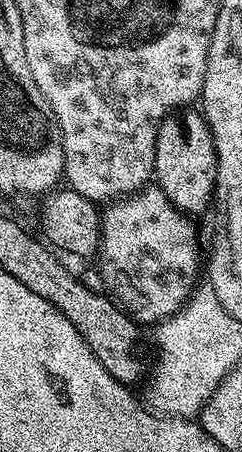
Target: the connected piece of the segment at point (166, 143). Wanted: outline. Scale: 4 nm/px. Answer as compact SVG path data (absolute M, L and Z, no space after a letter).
M179 110L168 116L160 124L157 134L154 183L167 195L175 208L195 218L212 207L216 178L215 147L207 119L203 117L202 111Z

